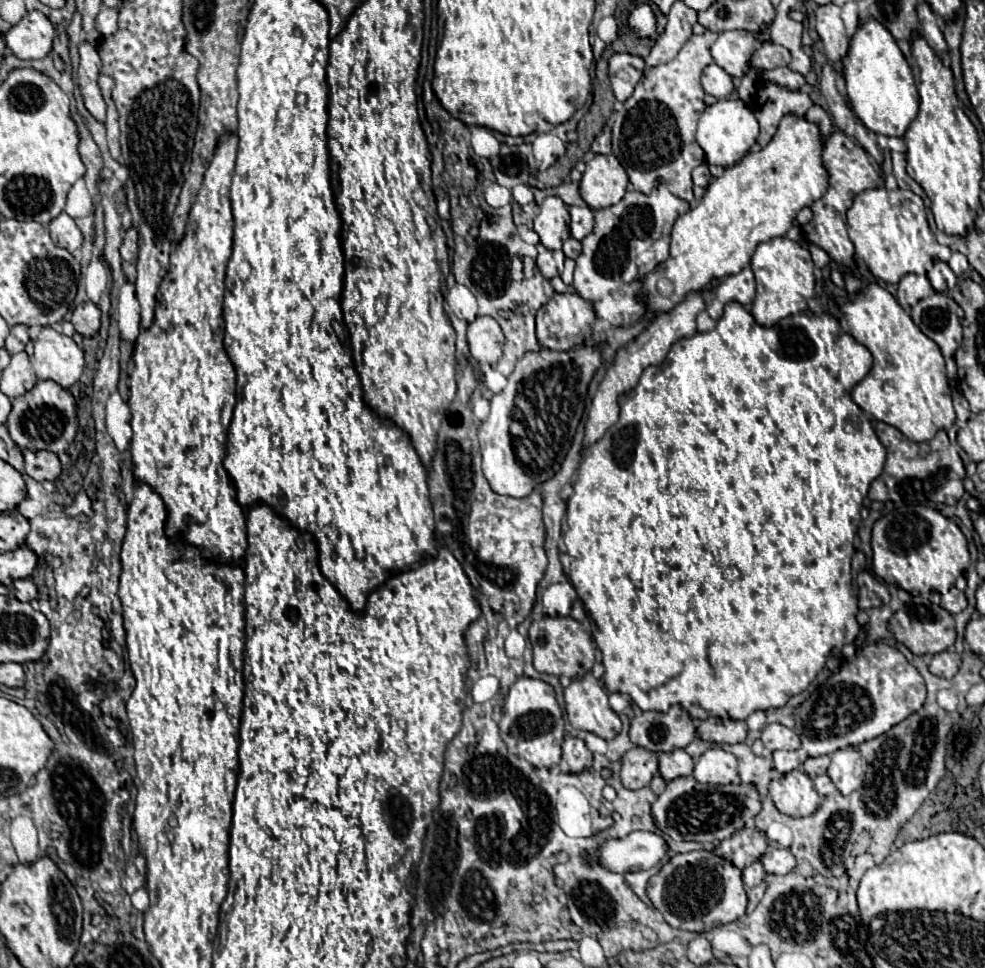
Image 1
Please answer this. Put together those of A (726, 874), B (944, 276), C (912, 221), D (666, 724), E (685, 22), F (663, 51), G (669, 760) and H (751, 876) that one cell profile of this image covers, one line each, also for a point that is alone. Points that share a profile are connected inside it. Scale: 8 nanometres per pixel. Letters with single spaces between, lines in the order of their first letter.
A
B
C
D
E F
G
H

